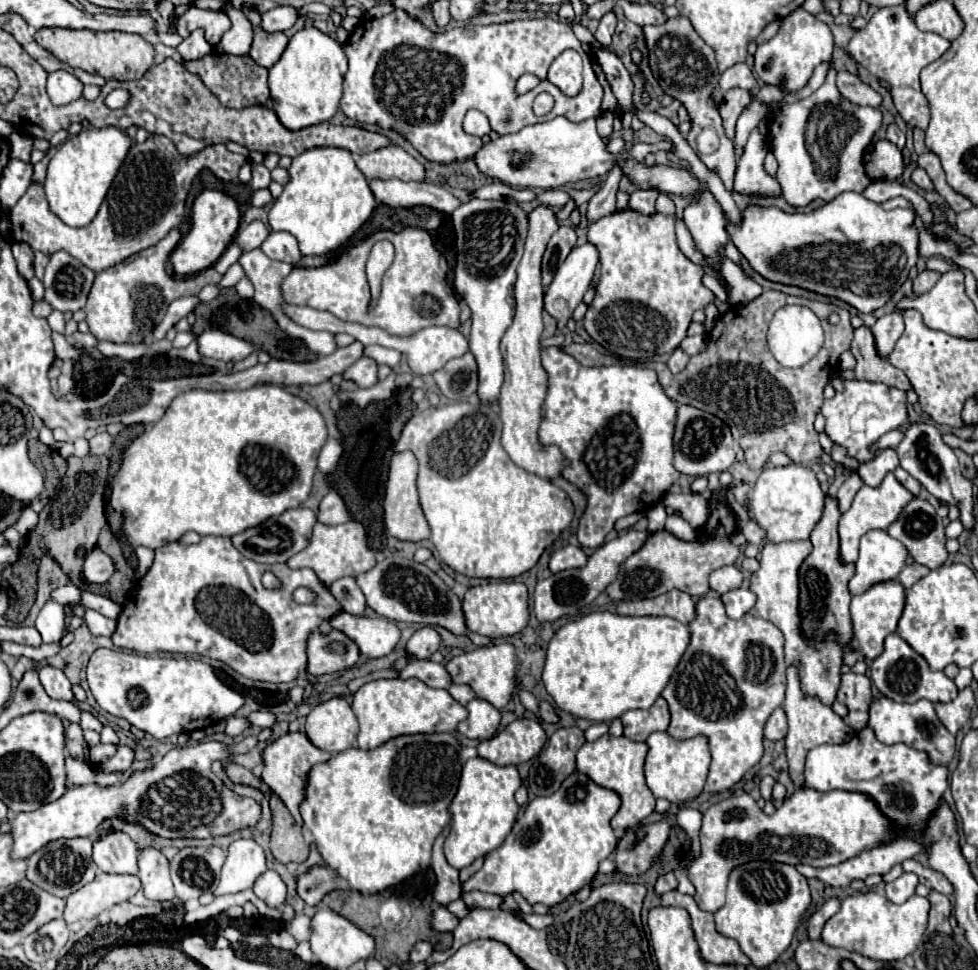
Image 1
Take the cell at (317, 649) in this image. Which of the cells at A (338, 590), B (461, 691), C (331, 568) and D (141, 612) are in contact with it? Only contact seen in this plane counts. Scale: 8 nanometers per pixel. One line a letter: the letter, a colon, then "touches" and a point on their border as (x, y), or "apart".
A: apart
B: apart
C: apart
D: touches (305, 649)

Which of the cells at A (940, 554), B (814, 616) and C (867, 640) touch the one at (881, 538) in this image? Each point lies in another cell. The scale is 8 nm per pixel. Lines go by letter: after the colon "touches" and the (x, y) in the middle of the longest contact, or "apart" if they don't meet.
A: touches (898, 540)
B: touches (850, 579)
C: touches (874, 584)

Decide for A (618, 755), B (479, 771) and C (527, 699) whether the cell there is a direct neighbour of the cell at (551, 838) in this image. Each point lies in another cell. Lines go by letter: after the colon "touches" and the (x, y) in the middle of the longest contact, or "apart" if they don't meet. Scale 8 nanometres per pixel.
A: touches (607, 789)
B: touches (506, 835)
C: apart

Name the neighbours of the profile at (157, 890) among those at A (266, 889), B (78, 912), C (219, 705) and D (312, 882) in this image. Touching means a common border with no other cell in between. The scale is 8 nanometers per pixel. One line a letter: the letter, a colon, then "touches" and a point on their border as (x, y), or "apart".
A: apart
B: touches (140, 881)
C: apart
D: apart

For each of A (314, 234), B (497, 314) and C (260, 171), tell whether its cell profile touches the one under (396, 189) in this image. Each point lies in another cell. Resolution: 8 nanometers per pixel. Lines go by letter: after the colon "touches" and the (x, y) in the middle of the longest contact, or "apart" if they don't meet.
A: touches (371, 191)
B: touches (456, 208)
C: apart

